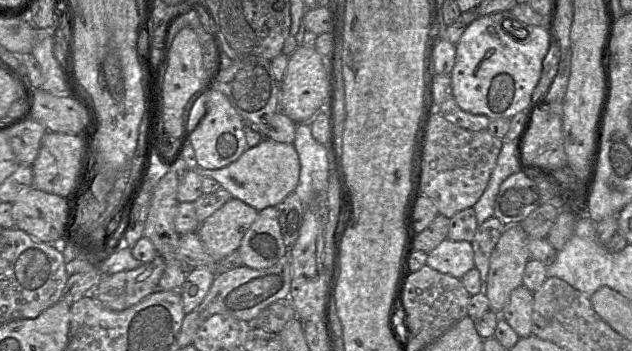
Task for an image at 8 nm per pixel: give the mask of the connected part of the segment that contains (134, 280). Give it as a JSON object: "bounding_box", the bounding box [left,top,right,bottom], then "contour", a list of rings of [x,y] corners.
{"bounding_box":[89,254,165,311],"contour":[[[158,254],[153,261],[135,269],[102,275],[89,290],[92,298],[105,309],[122,311],[158,290],[164,271],[165,260]]]}

